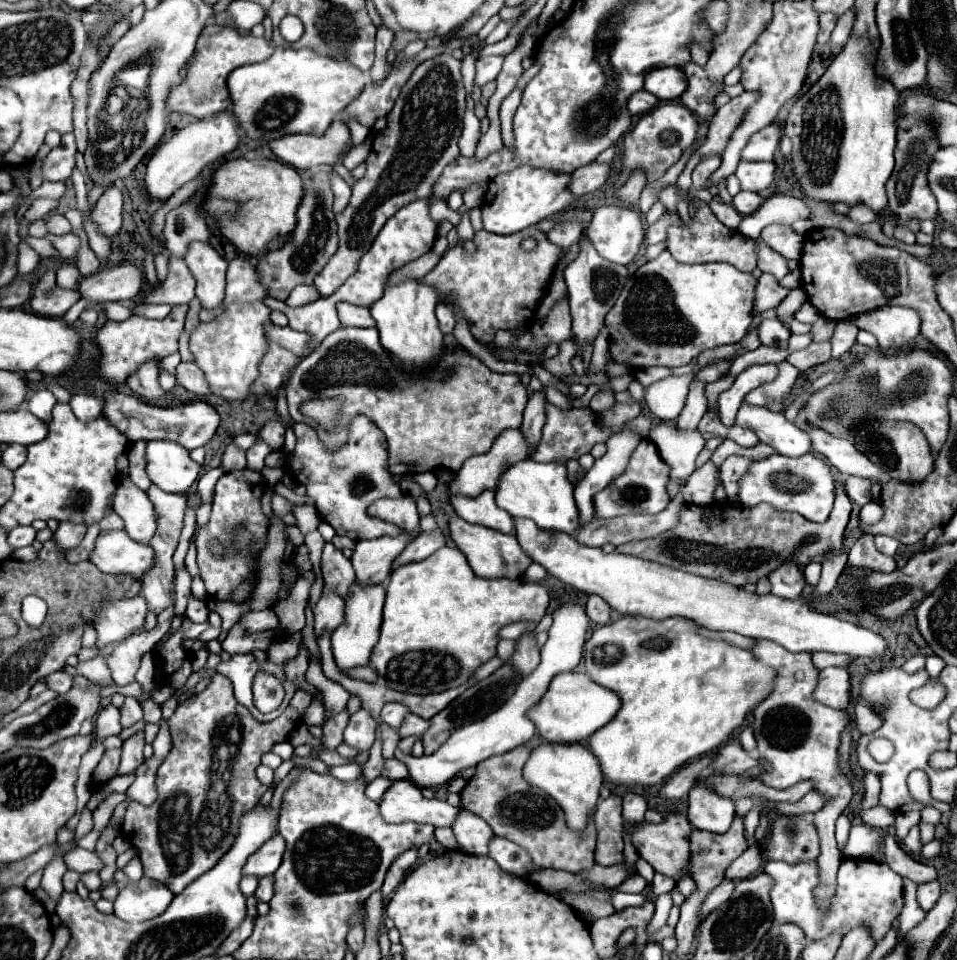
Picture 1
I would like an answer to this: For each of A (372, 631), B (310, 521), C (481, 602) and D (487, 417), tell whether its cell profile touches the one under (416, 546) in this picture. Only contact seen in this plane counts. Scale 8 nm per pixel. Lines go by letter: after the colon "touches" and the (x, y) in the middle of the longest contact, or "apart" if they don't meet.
A: apart
B: apart
C: touches (418, 560)
D: apart

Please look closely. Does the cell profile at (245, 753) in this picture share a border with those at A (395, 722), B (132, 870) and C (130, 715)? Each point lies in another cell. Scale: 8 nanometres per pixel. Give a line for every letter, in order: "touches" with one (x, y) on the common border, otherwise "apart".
A: apart
B: touches (141, 864)
C: apart

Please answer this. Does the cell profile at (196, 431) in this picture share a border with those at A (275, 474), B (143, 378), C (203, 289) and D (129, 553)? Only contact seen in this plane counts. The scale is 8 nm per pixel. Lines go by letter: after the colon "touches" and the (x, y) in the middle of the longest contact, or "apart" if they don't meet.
A: apart
B: touches (144, 399)
C: apart
D: apart

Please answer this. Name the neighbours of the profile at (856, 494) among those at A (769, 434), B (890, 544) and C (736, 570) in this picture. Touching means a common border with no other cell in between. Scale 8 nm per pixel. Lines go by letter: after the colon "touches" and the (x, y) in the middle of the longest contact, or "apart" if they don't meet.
A: apart
B: apart
C: touches (848, 496)

